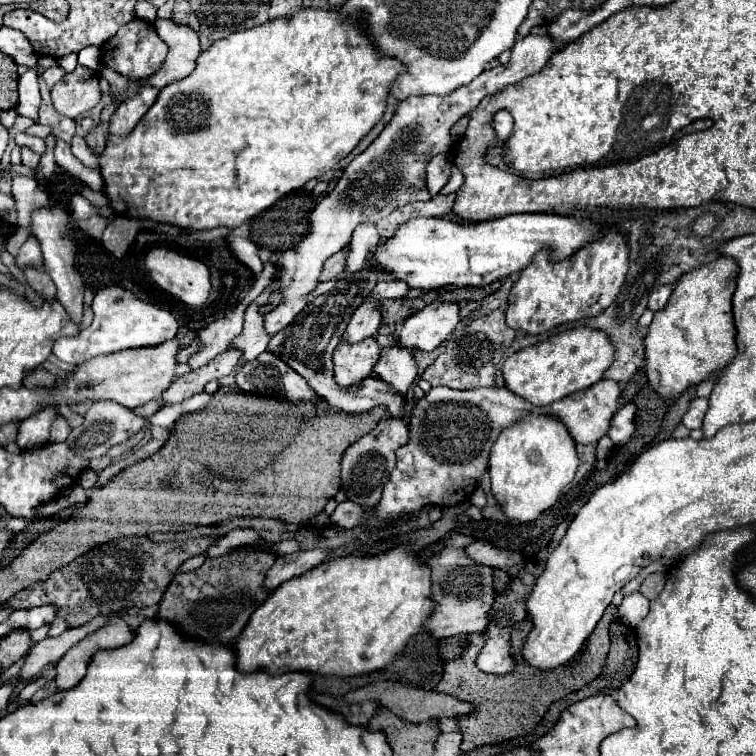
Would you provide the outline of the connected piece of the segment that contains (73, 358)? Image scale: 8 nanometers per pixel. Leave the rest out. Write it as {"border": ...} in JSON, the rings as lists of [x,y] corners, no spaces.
{"border":[[[108,286],[108,288],[98,290],[94,296],[94,302],[92,302],[92,310],[94,310],[94,322],[90,328],[82,330],[80,334],[76,334],[72,338],[60,338],[54,344],[52,354],[58,356],[62,362],[76,366],[76,364],[82,364],[100,354],[112,354],[112,352],[118,352],[124,348],[156,346],[156,344],[162,344],[162,342],[174,338],[176,330],[178,330],[178,322],[168,310],[142,302],[132,292],[128,292],[120,286]]]}

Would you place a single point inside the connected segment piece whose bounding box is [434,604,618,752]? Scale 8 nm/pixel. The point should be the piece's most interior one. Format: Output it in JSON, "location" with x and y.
{"location":[505,707]}

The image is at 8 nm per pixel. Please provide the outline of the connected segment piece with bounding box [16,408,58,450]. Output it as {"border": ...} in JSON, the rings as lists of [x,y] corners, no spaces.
{"border":[[[46,408],[46,412],[38,412],[38,416],[32,416],[30,420],[20,422],[20,432],[16,438],[16,444],[20,446],[20,450],[46,444],[50,438],[50,424],[56,418],[56,414],[58,412],[50,412],[50,408]]]}

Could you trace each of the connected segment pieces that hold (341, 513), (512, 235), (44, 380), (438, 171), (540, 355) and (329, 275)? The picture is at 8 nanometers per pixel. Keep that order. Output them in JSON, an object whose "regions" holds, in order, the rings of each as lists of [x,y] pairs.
{"regions":[[[[346,500],[336,506],[336,510],[332,514],[332,522],[342,528],[354,528],[360,524],[360,516],[364,516],[364,510],[358,504]]],[[[512,214],[478,224],[460,224],[444,218],[412,218],[400,224],[390,238],[372,246],[366,260],[376,262],[384,274],[392,274],[410,288],[482,288],[514,272],[522,272],[542,248],[550,250],[550,260],[566,260],[598,234],[598,224],[558,214]]],[[[36,368],[34,370],[34,374],[32,376],[28,376],[26,380],[24,380],[24,384],[28,386],[28,388],[38,388],[38,386],[46,386],[46,384],[54,384],[54,376],[48,372],[48,370],[44,370],[44,368]]],[[[438,154],[438,156],[434,156],[434,160],[428,162],[426,186],[432,196],[436,196],[440,192],[440,188],[448,182],[450,168],[452,168],[452,160],[448,154]]],[[[574,328],[512,354],[502,366],[502,376],[510,392],[534,406],[546,406],[602,380],[602,372],[606,372],[610,360],[614,360],[614,350],[606,336],[600,336],[592,328]]],[[[346,246],[346,250],[340,250],[338,254],[330,256],[330,258],[324,262],[324,270],[320,272],[320,282],[328,282],[328,280],[332,280],[334,276],[338,276],[338,274],[344,272],[348,252],[350,252],[350,246]]]]}

